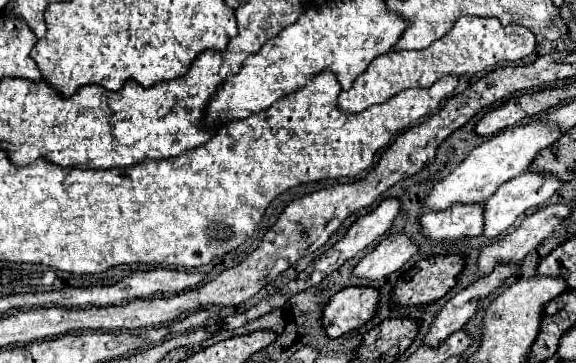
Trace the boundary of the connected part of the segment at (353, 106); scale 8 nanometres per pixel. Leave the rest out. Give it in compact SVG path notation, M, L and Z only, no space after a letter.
M462 16L454 22L454 26L450 28L450 34L442 36L440 40L436 40L434 44L430 44L424 50L392 50L384 56L378 56L372 60L372 64L354 80L350 90L342 90L338 96L338 106L344 112L362 112L374 104L382 104L388 98L392 98L394 94L398 94L400 90L406 88L430 88L436 80L440 80L446 74L456 74L456 76L472 76L488 66L500 64L500 62L514 62L520 60L524 56L528 56L536 46L536 38L534 34L518 24L510 24L510 26L502 26L498 18L470 18L470 16Z

